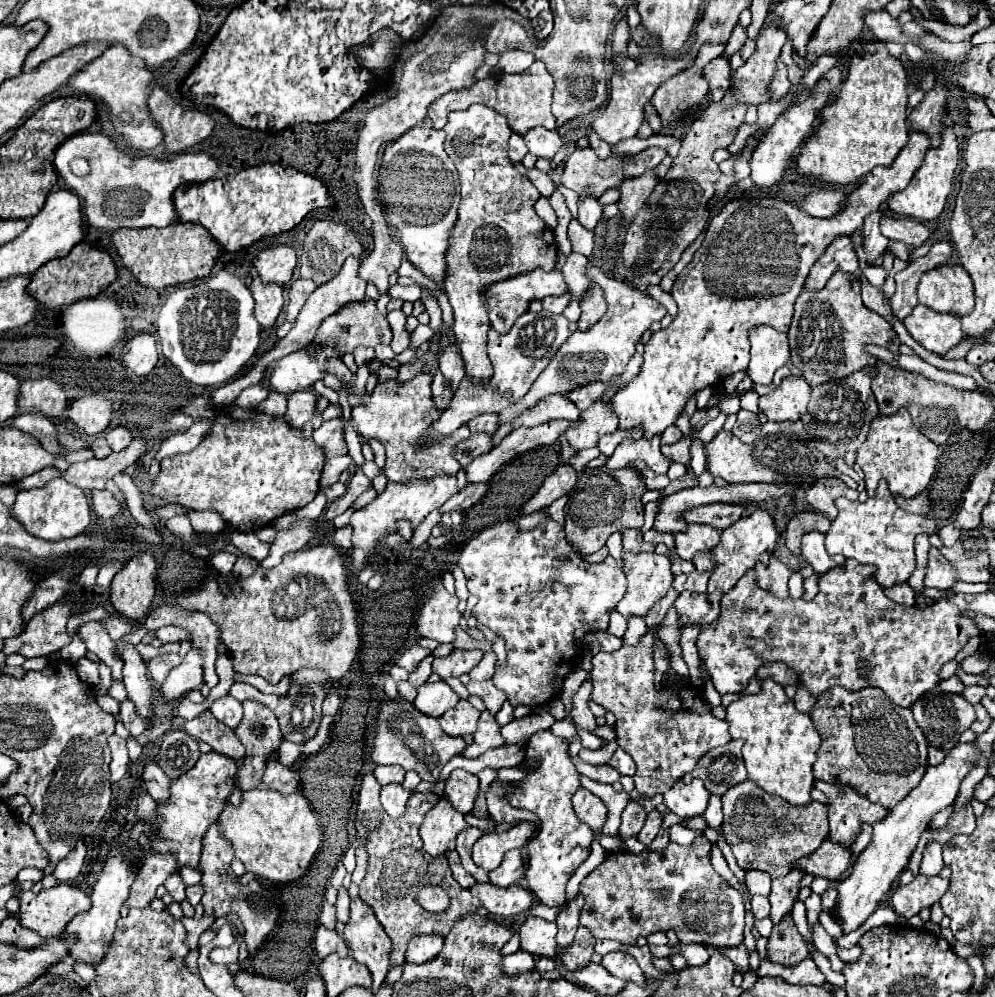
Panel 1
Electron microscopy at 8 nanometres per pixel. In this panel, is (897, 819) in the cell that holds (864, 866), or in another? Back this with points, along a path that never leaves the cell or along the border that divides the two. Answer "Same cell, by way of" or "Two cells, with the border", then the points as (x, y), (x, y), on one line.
Same cell, by way of (883, 848)

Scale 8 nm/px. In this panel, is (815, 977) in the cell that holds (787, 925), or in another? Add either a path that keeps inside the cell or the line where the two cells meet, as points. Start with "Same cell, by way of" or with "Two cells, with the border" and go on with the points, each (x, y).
Two cells, with the border (769, 960), (774, 961), (774, 964), (785, 964), (791, 966), (796, 965), (801, 961), (804, 961), (809, 956)

